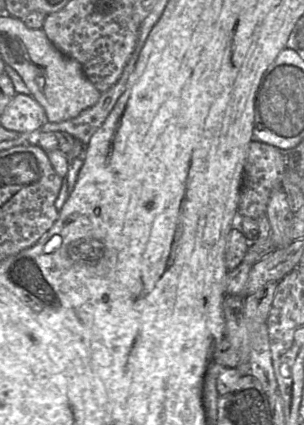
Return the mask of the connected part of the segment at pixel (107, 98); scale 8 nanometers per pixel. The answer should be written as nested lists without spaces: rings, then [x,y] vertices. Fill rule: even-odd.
[[[129,58],[119,81],[105,92],[101,92],[101,97],[96,104],[83,110],[75,118],[59,123],[46,122],[39,132],[67,132],[83,145],[88,144],[92,135],[104,123],[124,93],[127,81],[136,68],[137,60],[136,58]]]

